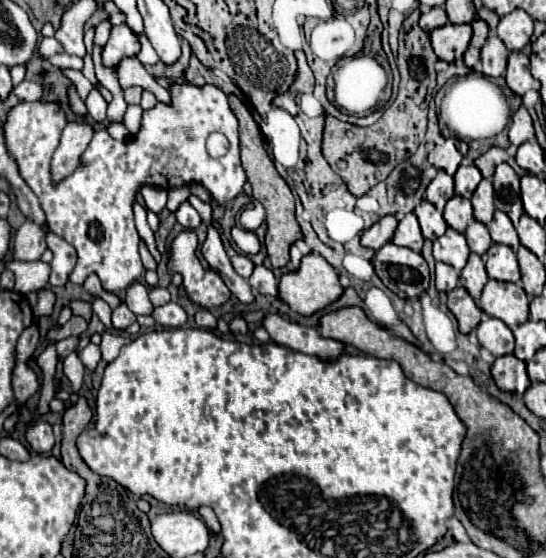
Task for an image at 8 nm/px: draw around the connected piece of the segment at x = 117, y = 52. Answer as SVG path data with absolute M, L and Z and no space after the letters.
M127 24L113 26L111 38L103 48L103 62L107 66L117 66L121 58L135 56L137 52L139 52L139 40L131 32L131 28Z

